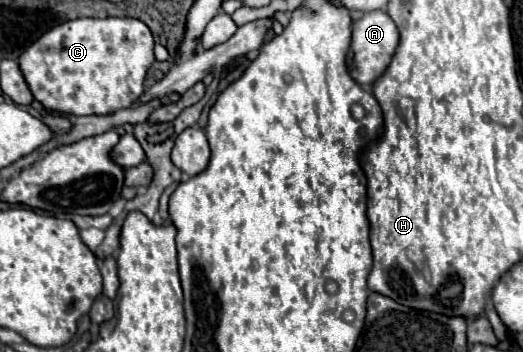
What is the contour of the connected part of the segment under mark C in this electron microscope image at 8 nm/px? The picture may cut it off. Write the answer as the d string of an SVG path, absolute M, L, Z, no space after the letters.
M77 18L47 30L17 62L33 98L49 112L113 114L129 108L143 94L145 74L155 62L153 36L135 18Z

